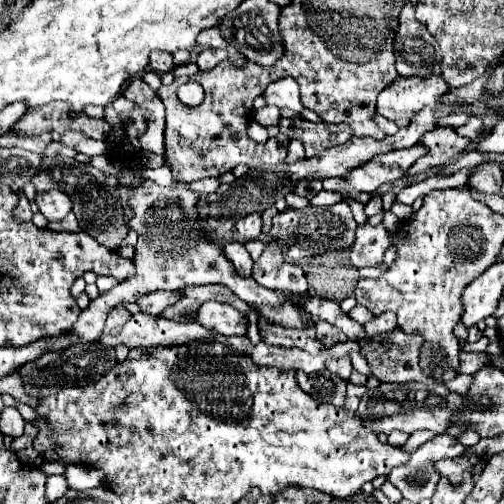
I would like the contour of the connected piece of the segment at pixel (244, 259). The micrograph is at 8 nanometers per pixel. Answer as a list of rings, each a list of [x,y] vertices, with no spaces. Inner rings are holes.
[[[238,241],[228,243],[228,245],[224,245],[222,253],[226,253],[226,257],[230,257],[230,261],[232,261],[234,269],[236,269],[236,273],[240,277],[250,277],[250,273],[252,273],[252,259],[250,259],[250,255],[244,249],[242,243],[238,243]]]

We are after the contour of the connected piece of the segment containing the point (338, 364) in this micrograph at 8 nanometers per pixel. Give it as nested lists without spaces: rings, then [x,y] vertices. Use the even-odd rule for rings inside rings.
[[[330,361],[328,363],[328,371],[336,373],[342,381],[348,381],[350,375],[352,375],[352,371],[354,371],[354,367],[352,367],[350,361]]]

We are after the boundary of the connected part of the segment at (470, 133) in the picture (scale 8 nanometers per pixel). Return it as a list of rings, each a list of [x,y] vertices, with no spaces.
[[[474,115],[466,121],[466,125],[456,127],[456,133],[458,133],[458,135],[464,135],[464,137],[468,137],[468,139],[476,139],[476,137],[482,135],[484,131],[486,131],[484,123],[482,123],[478,117],[474,117]]]

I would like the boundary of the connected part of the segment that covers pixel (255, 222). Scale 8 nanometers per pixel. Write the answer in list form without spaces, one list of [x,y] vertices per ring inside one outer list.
[[[252,213],[252,215],[242,217],[236,223],[236,229],[244,239],[258,239],[260,233],[262,233],[262,215],[260,213]]]

